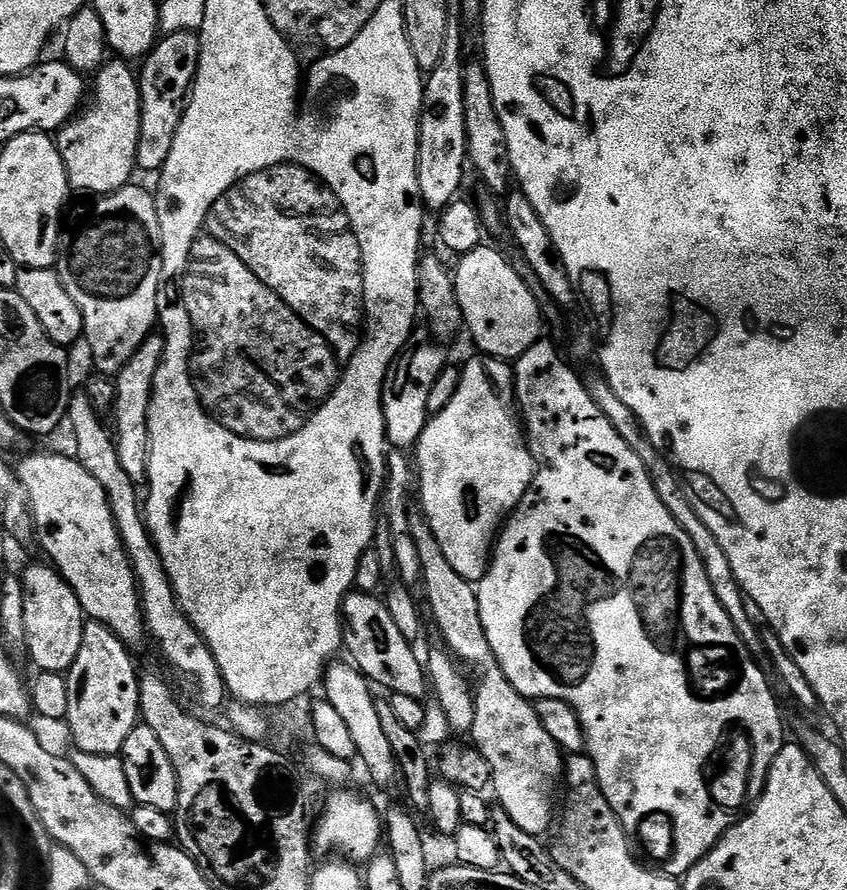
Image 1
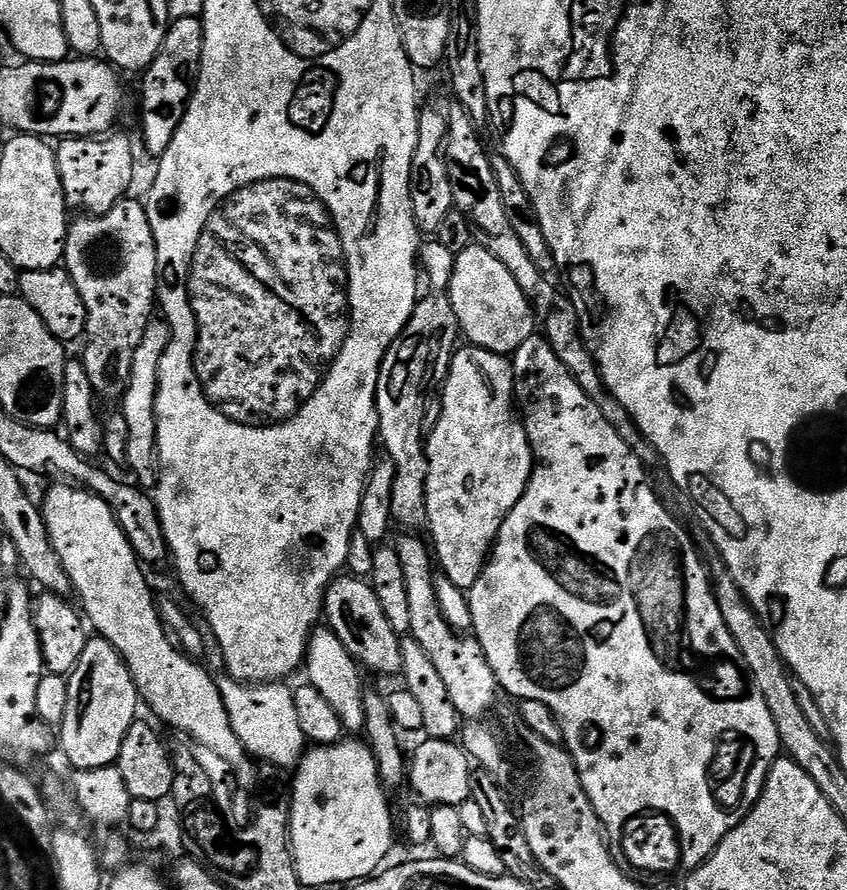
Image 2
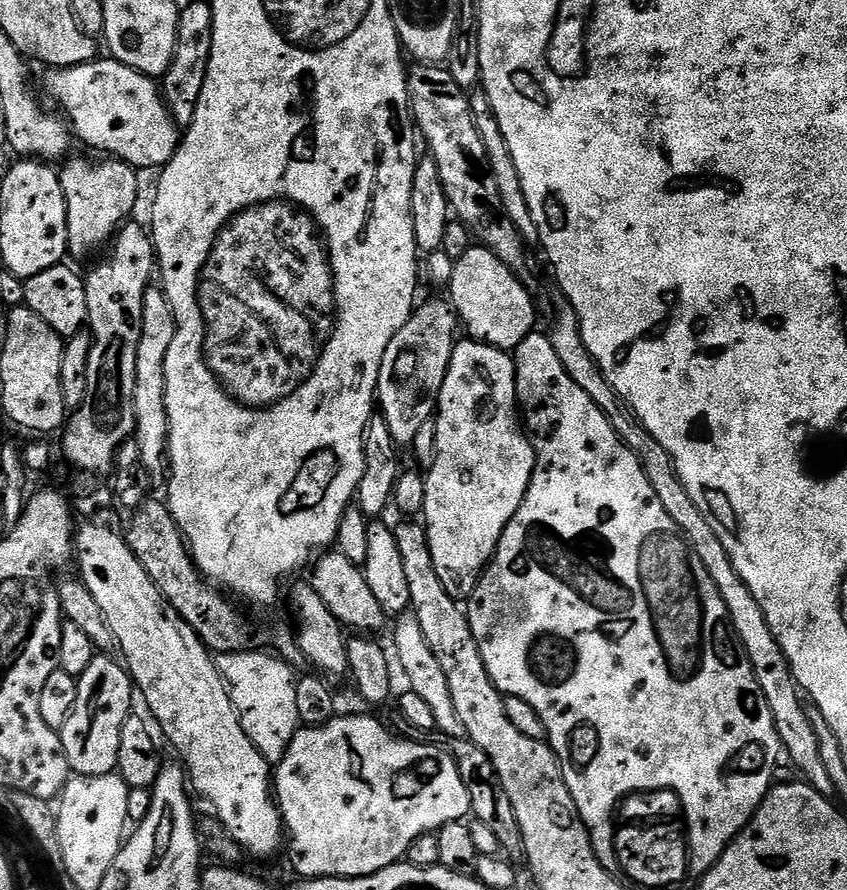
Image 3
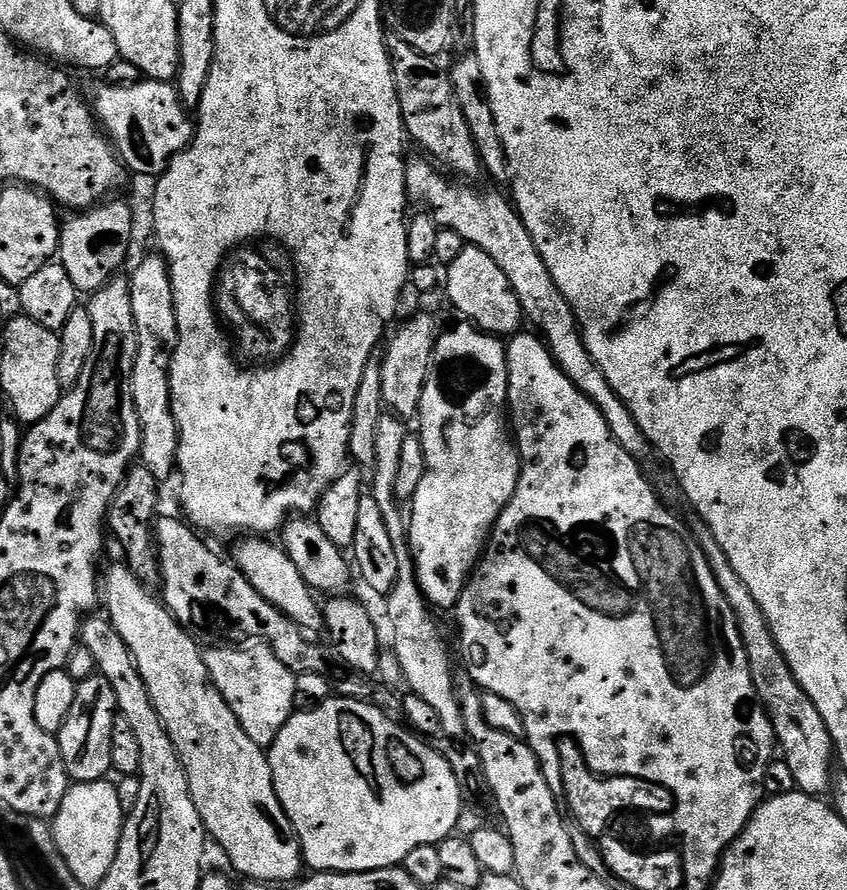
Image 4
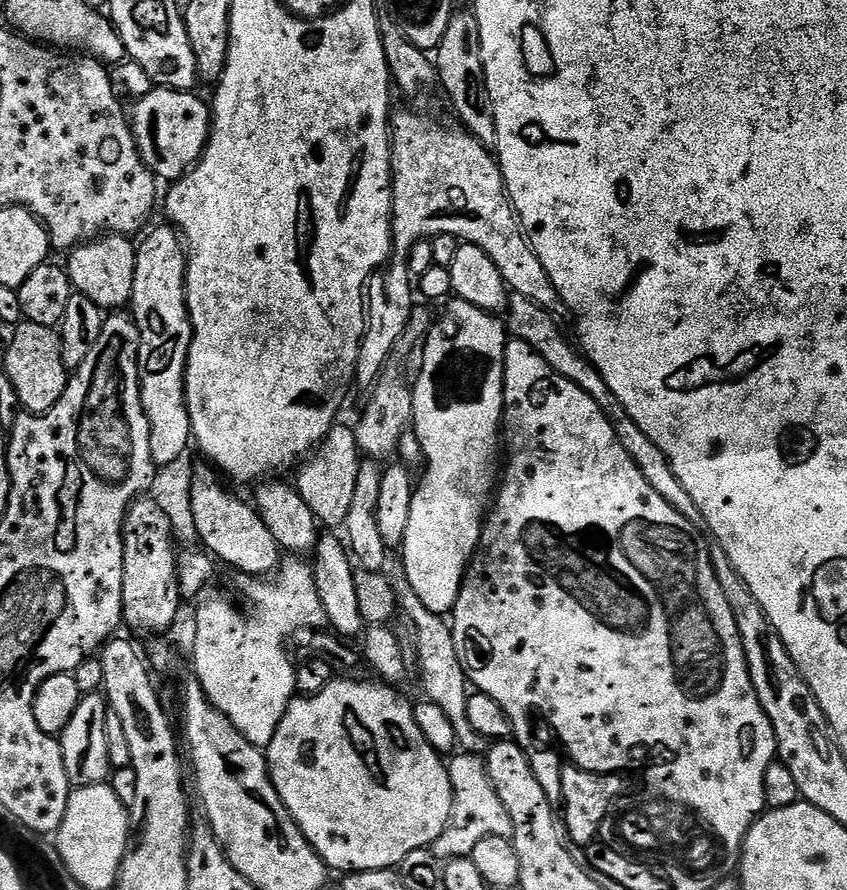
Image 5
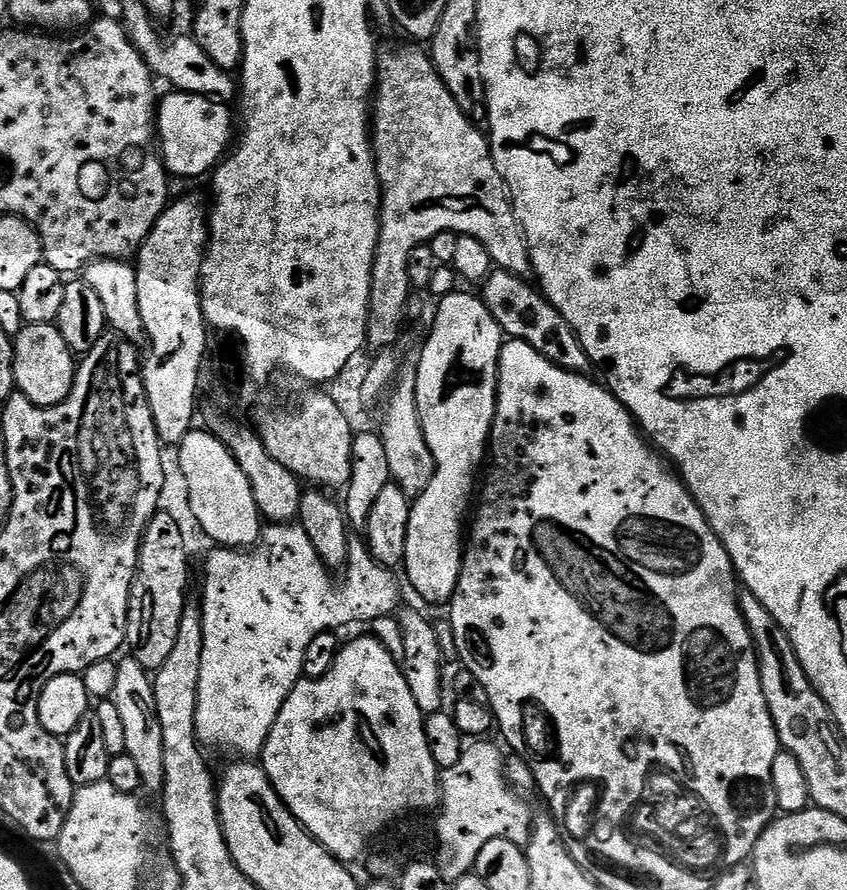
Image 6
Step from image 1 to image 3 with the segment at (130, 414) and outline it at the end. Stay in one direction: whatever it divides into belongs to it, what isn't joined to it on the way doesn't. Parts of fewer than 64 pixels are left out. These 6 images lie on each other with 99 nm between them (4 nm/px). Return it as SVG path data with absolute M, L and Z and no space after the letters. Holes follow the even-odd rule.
M149 286L142 302L142 334L144 337L138 342L138 358L136 359L136 393L134 406L136 407L136 430L134 439L140 443L142 462L150 474L153 482L159 481L166 472L166 453L168 451L168 415L164 405L164 363L166 354L170 350L170 342L174 342L176 333L176 319L172 313L170 302L165 298L159 287Z

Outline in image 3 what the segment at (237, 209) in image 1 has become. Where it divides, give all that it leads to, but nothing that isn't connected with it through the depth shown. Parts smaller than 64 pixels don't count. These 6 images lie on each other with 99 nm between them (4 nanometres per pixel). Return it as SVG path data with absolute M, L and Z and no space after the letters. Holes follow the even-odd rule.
M287 202L255 204L253 208L238 213L225 224L218 237L218 252L228 259L229 265L241 264L252 269L282 303L312 321L313 329L317 333L331 332L336 307L336 296L332 293L332 265L328 263L325 241L315 220L307 212Z

